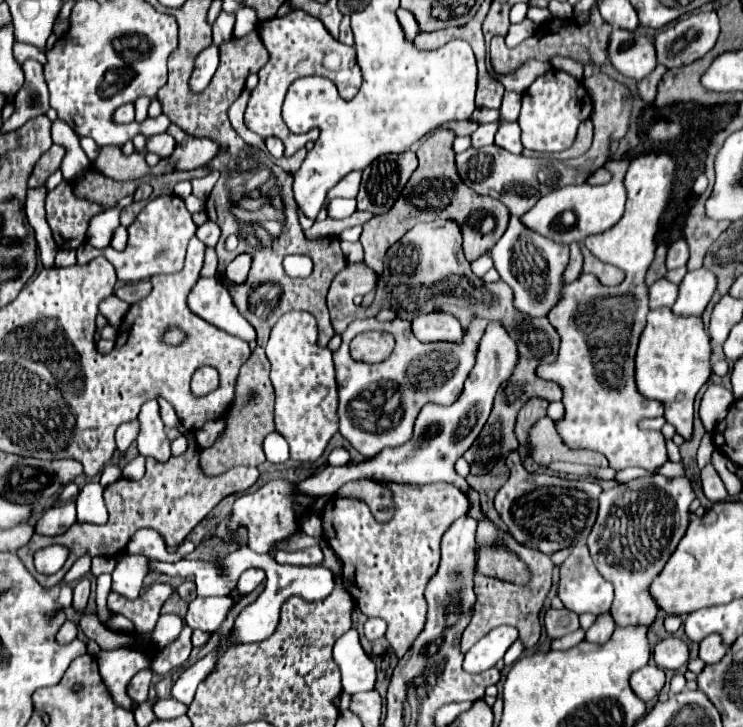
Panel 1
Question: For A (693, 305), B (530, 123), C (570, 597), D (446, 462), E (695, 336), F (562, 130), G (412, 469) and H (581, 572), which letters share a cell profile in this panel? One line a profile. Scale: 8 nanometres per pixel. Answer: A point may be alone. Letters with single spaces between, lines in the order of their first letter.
A
B F
C H
D G
E

